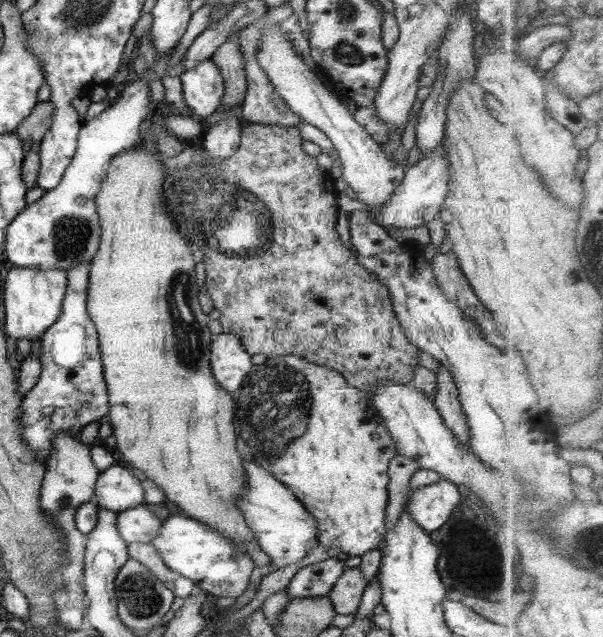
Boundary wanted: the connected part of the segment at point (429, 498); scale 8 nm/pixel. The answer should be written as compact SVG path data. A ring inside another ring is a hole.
M440 478L438 482L411 491L406 509L419 528L431 533L450 520L462 497L456 484Z

